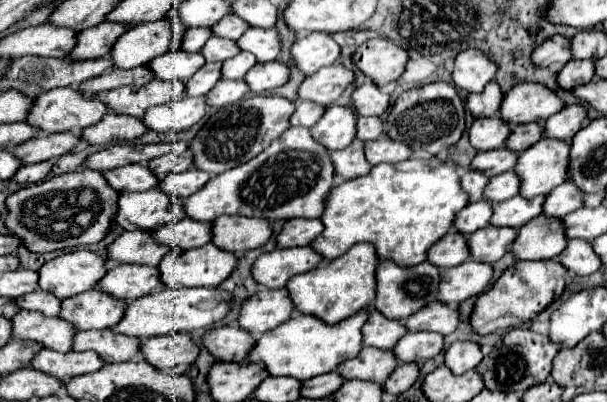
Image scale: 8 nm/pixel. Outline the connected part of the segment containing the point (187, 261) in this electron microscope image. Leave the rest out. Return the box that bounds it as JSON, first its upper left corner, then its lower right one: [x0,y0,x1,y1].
[161,244,237,288]

